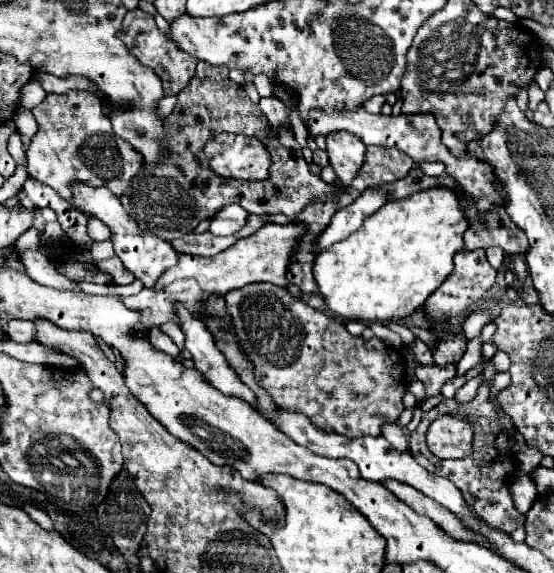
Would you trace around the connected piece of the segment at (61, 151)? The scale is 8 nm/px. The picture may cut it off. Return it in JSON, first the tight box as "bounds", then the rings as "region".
{"bounds":[26,91,142,199],"region":[[[88,91],[46,95],[32,113],[38,121],[38,133],[26,151],[28,173],[32,179],[50,185],[62,199],[68,199],[68,183],[72,179],[92,183],[92,187],[108,187],[120,197],[142,167],[142,155],[114,135],[110,119],[100,111],[100,99]]]}

